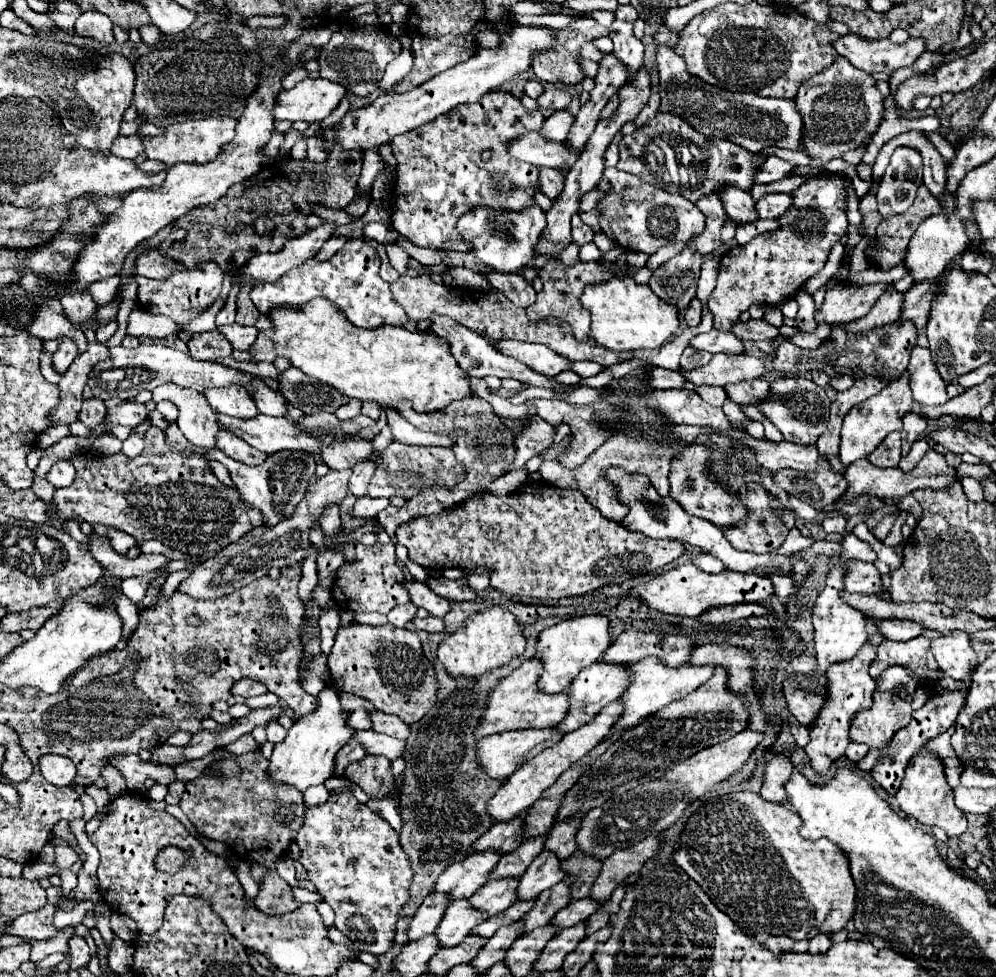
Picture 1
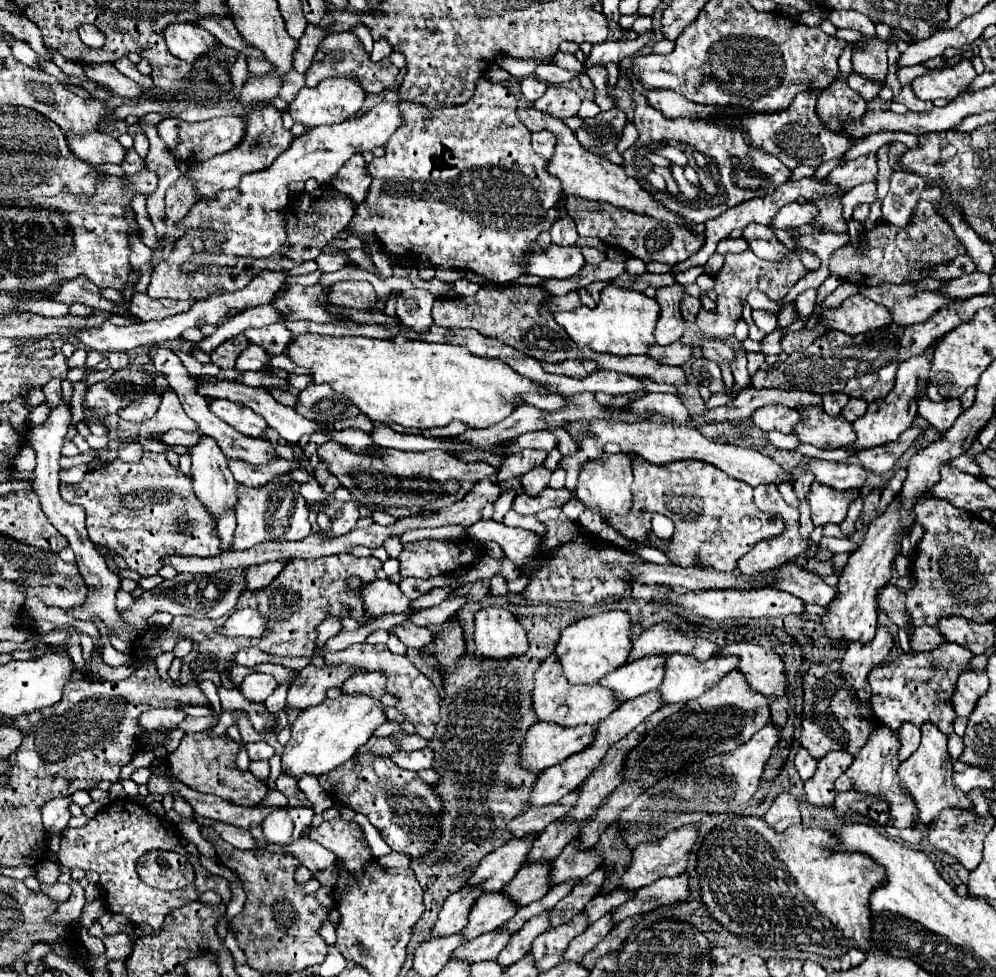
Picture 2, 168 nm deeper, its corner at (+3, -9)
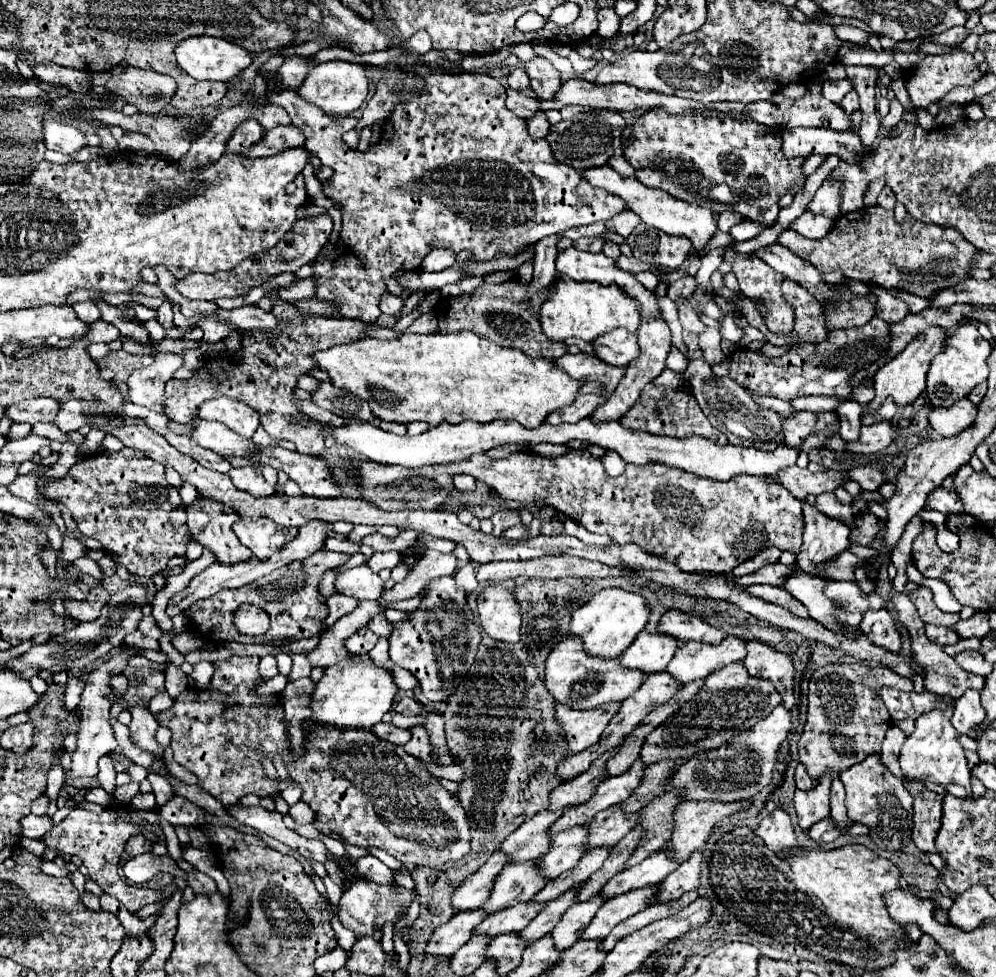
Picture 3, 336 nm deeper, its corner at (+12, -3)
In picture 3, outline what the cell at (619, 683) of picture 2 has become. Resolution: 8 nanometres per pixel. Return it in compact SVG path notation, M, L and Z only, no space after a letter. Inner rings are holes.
M641 631L631 647L621 655L625 667L641 669L645 673L663 671L679 649L679 641L669 633L649 633Z

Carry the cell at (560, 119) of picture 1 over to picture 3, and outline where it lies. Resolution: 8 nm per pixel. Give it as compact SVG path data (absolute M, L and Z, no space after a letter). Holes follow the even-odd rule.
M537 113L537 115L533 115L529 121L527 121L527 125L529 125L529 133L533 135L533 137L545 137L547 133L549 133L549 121L547 121L547 117L545 117L545 113Z

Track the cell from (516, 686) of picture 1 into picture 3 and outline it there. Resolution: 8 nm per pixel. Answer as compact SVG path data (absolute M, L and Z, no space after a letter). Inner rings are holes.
M567 637L565 641L557 643L555 649L547 657L545 665L545 687L549 693L559 701L565 703L567 707L577 707L577 709L587 709L587 707L597 707L601 703L611 703L611 701L623 701L629 695L633 695L643 683L647 675L639 669L629 669L623 667L619 657L617 659L599 659L591 657L585 653L583 641L577 637Z

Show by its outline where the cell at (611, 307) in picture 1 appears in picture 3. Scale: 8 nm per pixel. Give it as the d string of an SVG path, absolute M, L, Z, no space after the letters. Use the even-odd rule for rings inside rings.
M555 277L553 289L549 289L549 297L543 301L539 309L539 323L543 333L553 341L565 341L569 337L579 337L583 341L593 341L597 335L613 331L617 327L627 327L629 331L637 331L639 327L639 311L637 301L625 297L617 287L603 287L599 283L577 283L573 279Z

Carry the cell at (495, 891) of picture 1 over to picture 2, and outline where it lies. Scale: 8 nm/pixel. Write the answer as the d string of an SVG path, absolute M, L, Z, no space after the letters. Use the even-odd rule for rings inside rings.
M528 863L508 885L504 885L502 895L506 895L516 907L524 907L544 897L550 889L546 885L546 873L550 873L550 863Z

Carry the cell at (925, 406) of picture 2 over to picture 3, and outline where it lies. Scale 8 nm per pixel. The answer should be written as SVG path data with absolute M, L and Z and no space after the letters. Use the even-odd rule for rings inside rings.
M959 399L953 403L953 407L931 407L929 413L929 425L935 433L941 437L953 437L965 429L969 429L975 423L977 417L977 405L969 399Z

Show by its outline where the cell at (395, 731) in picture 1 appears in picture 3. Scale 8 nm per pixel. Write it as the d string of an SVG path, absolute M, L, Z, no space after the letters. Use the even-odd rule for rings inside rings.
M413 727L411 733L413 733L413 737L411 737L411 741L405 745L405 749L407 749L413 757L417 757L417 759L421 759L421 761L425 761L425 763L437 763L437 759L433 757L435 751L433 751L433 745L431 745L431 739L429 739L427 731L425 731L423 727Z

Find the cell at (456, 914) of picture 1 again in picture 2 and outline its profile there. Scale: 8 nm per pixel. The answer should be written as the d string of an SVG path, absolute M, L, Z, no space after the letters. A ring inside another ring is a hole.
M486 893L478 897L478 901L472 905L468 923L460 931L464 941L476 939L488 931L498 929L502 923L506 923L510 917L514 917L516 907L514 903L508 903L508 897L502 897L500 893Z

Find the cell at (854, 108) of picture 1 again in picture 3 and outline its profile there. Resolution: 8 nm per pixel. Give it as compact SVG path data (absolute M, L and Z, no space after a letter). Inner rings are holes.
M841 79L841 81L827 81L823 83L823 95L833 101L839 103L849 91L853 89L853 81L851 79Z

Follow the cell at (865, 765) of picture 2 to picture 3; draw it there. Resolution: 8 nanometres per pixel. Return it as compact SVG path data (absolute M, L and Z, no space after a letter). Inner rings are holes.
M869 755L869 759L853 765L849 771L843 771L839 779L845 785L847 797L847 815L855 823L869 827L869 837L879 849L887 851L907 851L911 843L911 829L913 829L913 797L903 787L903 781L897 779L889 769L881 763L879 755Z

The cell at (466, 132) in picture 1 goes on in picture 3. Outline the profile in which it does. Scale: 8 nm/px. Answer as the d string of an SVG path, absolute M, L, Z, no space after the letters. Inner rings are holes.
M431 73L425 77L427 81L427 93L415 97L413 101L407 103L399 103L397 109L393 111L393 115L385 121L383 125L383 133L381 133L381 141L373 147L369 147L367 153L361 151L351 151L345 141L343 141L343 133L353 129L358 123L358 119L352 116L334 117L321 113L317 107L313 107L309 101L301 99L297 93L293 91L279 91L277 95L273 95L273 103L285 107L285 111L289 113L291 121L295 127L301 127L301 131L305 131L307 143L305 147L309 151L313 151L323 165L329 165L335 173L333 177L323 185L323 195L329 197L333 203L339 205L341 215L343 215L343 227L339 233L339 241L331 243L329 247L325 247L319 257L313 263L313 281L315 281L315 297L329 301L337 307L341 317L359 317L369 321L377 321L377 317L381 315L381 311L377 309L377 299L387 291L385 285L385 277L395 277L397 273L407 273L407 271L419 271L421 269L421 261L423 257L433 251L433 249L451 249L455 253L469 249L475 255L471 257L473 261L487 261L491 257L495 257L501 251L507 253L519 253L521 249L525 249L527 245L547 237L547 235L557 235L563 233L571 227L581 227L581 225L589 225L595 221L607 221L611 217L615 217L617 213L627 209L627 203L623 199L619 199L617 195L605 191L605 189L597 189L591 187L587 183L587 179L579 173L573 171L571 167L565 167L563 163L557 163L553 159L553 153L549 151L549 143L545 139L537 139L531 137L527 131L527 121L523 117L517 117L515 113L511 113L505 107L505 87L501 85L501 81L497 81L495 77L489 75L475 75L475 73L461 73L461 75L447 75L447 73Z

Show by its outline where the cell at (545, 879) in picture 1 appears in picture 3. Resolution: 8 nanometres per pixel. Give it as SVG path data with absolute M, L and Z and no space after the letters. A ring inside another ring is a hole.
M609 807L593 817L589 827L593 827L589 835L589 849L597 845L617 845L631 829L639 823L637 813L623 813L621 807Z

